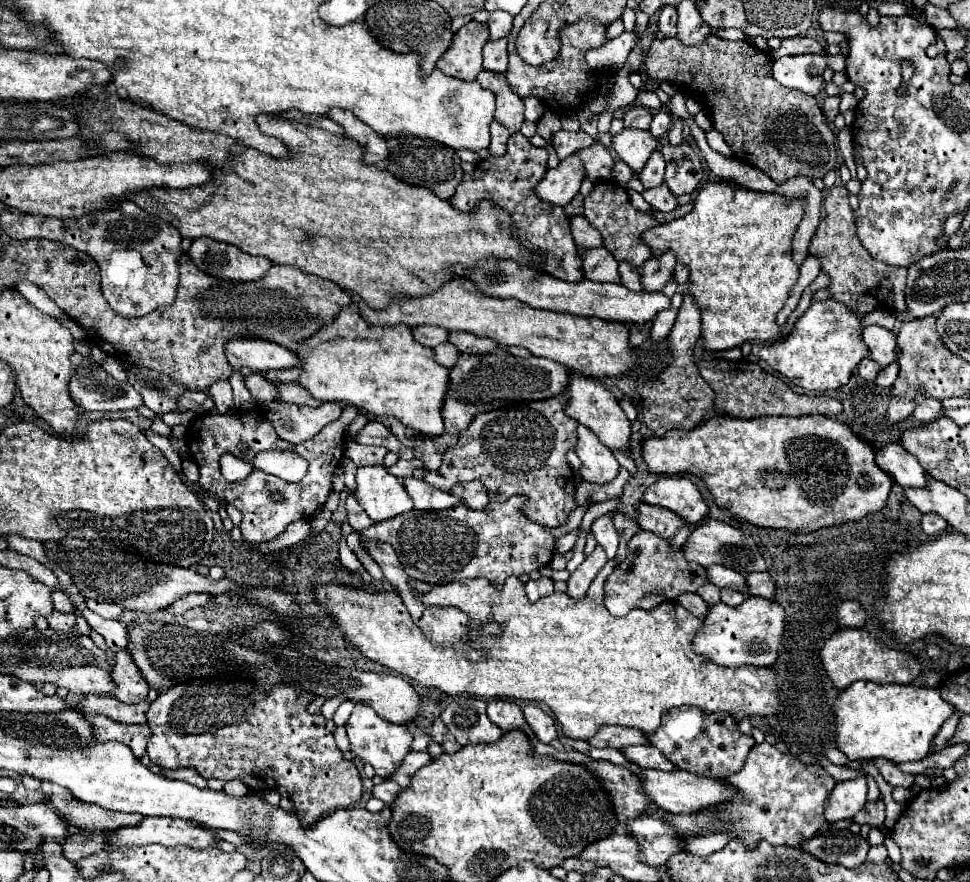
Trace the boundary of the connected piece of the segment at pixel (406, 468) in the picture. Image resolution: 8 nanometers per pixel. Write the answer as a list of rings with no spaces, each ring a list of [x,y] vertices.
[[[414,457],[414,459],[410,459],[410,461],[406,461],[406,459],[398,459],[398,463],[392,465],[388,471],[390,471],[392,475],[404,479],[404,477],[410,477],[416,469],[426,469],[424,461],[418,459],[418,457]]]

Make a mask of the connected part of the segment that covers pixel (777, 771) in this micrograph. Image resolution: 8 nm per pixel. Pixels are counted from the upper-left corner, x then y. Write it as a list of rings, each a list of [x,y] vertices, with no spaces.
[[[770,743],[754,745],[748,753],[746,765],[734,773],[734,777],[726,777],[726,781],[730,781],[730,785],[738,785],[738,789],[746,793],[738,805],[728,805],[726,809],[706,809],[706,813],[696,813],[694,817],[664,817],[664,821],[674,825],[676,833],[686,837],[686,853],[710,855],[722,849],[732,837],[742,839],[748,847],[754,847],[760,839],[766,839],[774,847],[798,847],[800,841],[810,839],[826,823],[824,805],[836,785],[836,781],[820,765],[802,765],[798,759],[780,753]]]

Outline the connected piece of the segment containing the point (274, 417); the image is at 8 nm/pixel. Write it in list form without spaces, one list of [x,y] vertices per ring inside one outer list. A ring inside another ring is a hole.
[[[272,401],[266,405],[266,417],[274,423],[278,437],[290,443],[304,443],[320,429],[342,415],[340,403],[322,403],[320,407],[302,407]]]

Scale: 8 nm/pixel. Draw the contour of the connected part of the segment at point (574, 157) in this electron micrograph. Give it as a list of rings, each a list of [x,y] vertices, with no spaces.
[[[572,153],[564,161],[560,161],[556,169],[550,169],[544,175],[544,179],[538,185],[538,195],[542,197],[542,201],[564,207],[580,191],[584,177],[584,163],[578,157],[578,153]]]

